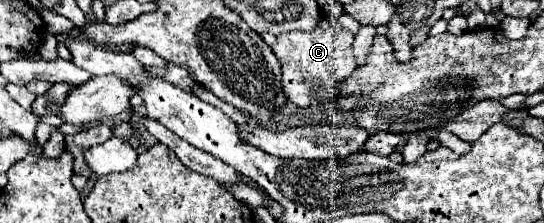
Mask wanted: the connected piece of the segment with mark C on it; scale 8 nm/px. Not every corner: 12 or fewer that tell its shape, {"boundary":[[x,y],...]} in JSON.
{"boundary":[[320,18],[278,34],[288,102],[336,102],[356,70],[354,34]]}

